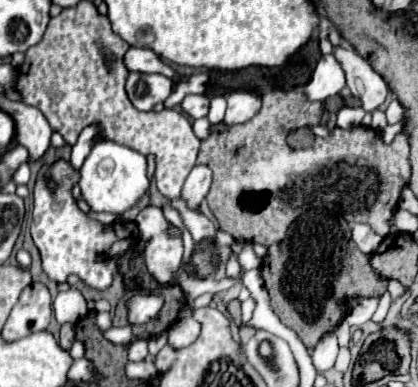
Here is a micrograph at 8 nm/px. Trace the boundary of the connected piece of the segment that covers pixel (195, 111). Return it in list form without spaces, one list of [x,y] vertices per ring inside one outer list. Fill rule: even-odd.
[[[200,94],[200,96],[186,96],[180,106],[192,118],[204,118],[204,116],[208,116],[208,110],[210,110],[210,98],[204,96],[204,94]]]

